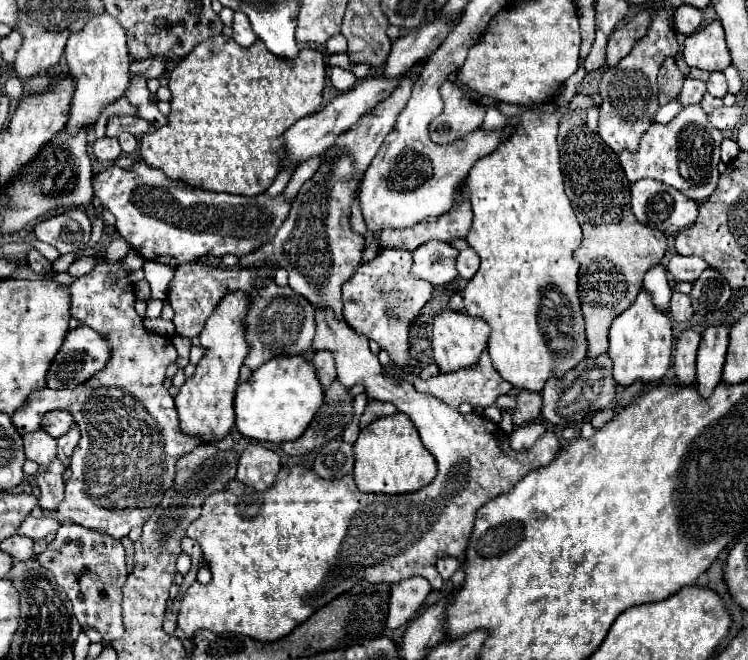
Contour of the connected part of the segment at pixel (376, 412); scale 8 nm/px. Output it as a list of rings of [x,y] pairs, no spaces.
[[[377,400],[367,402],[365,412],[363,412],[363,418],[359,420],[359,428],[363,430],[363,428],[369,426],[371,420],[381,418],[381,416],[391,416],[393,412],[397,412],[397,408],[393,404],[389,404],[389,402],[380,402]]]

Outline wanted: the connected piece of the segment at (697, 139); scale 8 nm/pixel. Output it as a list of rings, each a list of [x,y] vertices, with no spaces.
[[[697,104],[683,108],[669,124],[651,124],[645,136],[641,136],[637,152],[619,152],[617,156],[621,156],[619,162],[629,182],[653,178],[701,204],[717,188],[717,164],[721,160],[719,152],[723,138],[723,132],[709,124],[707,114]]]

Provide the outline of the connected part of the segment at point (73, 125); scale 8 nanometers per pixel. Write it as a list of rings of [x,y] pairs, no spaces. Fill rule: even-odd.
[[[101,14],[89,20],[81,32],[69,36],[65,46],[65,58],[75,80],[75,94],[71,102],[69,122],[65,130],[75,136],[79,128],[91,128],[97,124],[99,114],[125,94],[129,88],[129,52],[127,52],[125,30],[109,14]]]

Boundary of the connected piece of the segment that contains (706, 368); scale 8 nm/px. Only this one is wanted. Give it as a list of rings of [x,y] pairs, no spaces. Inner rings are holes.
[[[711,326],[703,332],[697,350],[697,382],[695,382],[703,398],[709,398],[713,388],[721,382],[727,342],[729,342],[727,326]]]

